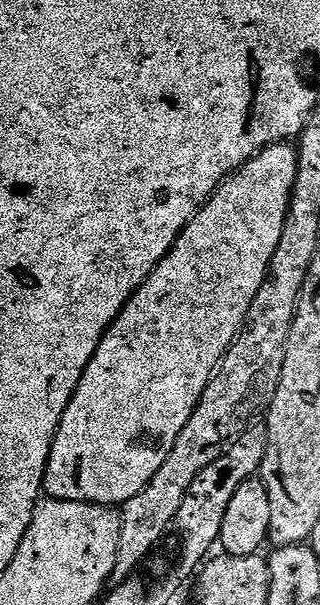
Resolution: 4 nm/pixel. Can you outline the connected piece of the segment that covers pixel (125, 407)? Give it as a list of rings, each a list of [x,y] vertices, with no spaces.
[[[283,142],[269,144],[263,152],[258,153],[237,172],[231,172],[223,180],[222,185],[212,193],[203,208],[198,209],[188,226],[176,238],[172,250],[152,270],[152,274],[139,286],[134,297],[124,306],[124,310],[114,320],[114,325],[104,334],[92,362],[84,370],[80,378],[80,386],[75,390],[68,410],[64,410],[64,418],[58,427],[54,445],[50,451],[50,461],[46,467],[46,483],[44,492],[49,499],[67,500],[68,502],[84,502],[85,504],[105,504],[107,506],[121,506],[136,498],[152,478],[156,478],[156,470],[164,466],[168,454],[172,454],[172,446],[176,446],[176,438],[180,438],[180,430],[188,426],[204,390],[210,385],[210,380],[217,372],[219,364],[226,356],[226,352],[238,339],[242,325],[249,316],[249,308],[257,292],[264,286],[269,274],[270,263],[277,247],[280,246],[280,236],[284,234],[286,215],[290,209],[290,196],[294,193],[294,183],[298,174],[298,150],[293,143]]]

